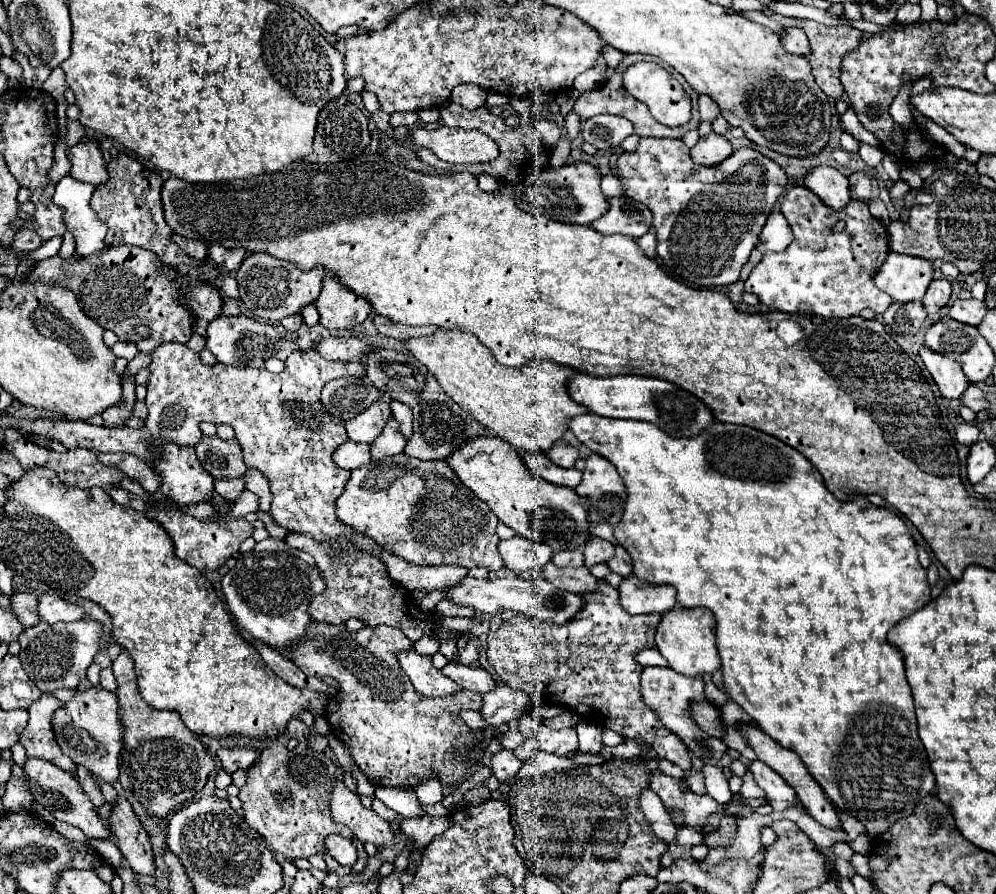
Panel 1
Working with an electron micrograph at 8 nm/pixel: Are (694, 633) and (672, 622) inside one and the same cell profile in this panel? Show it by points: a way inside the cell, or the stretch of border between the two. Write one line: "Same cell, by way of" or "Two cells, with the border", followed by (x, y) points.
Same cell, by way of (682, 631)

